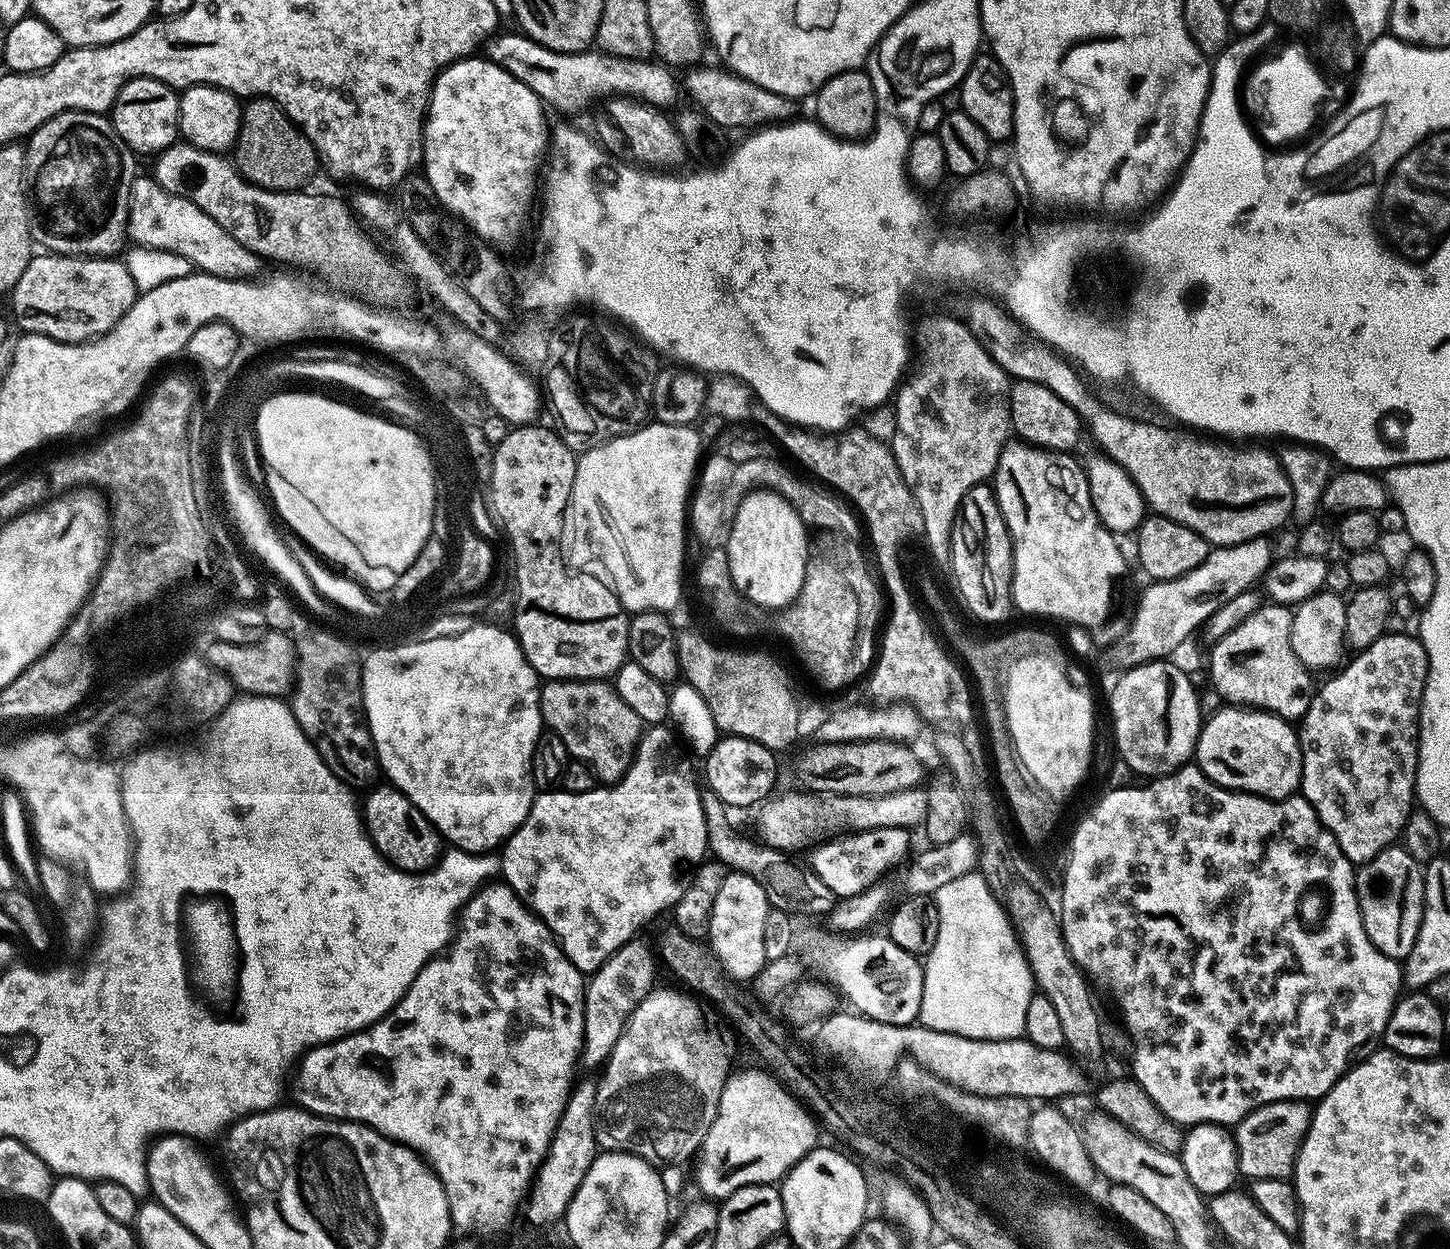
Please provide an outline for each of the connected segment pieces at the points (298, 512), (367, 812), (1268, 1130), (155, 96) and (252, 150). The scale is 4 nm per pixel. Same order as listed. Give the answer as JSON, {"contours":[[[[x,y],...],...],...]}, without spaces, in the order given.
{"contours":[[[[267,469],[265,473],[268,478],[268,488],[279,516],[298,537],[307,543],[304,544],[311,551],[329,563],[334,562],[342,566],[343,568],[340,568],[367,591],[391,591],[399,576],[406,570],[405,568],[393,568],[387,562],[374,562],[373,559],[364,556],[359,544],[356,544],[355,540],[340,531],[340,528],[337,528],[336,524],[333,524],[320,510],[316,501],[310,500],[304,492],[296,488],[296,484],[292,484],[292,481],[288,480],[288,476],[284,476],[284,472]]],[[[391,786],[374,789],[362,800],[362,815],[372,845],[392,867],[399,868],[402,872],[423,874],[439,861],[442,855],[440,833],[424,817],[422,810],[418,810],[418,806],[414,806],[414,802],[410,802],[410,798],[406,798],[406,794],[402,794],[398,789]]],[[[1279,1100],[1254,1110],[1245,1120],[1235,1125],[1234,1137],[1239,1175],[1244,1178],[1248,1176],[1249,1181],[1258,1179],[1288,1180],[1296,1171],[1296,1155],[1299,1154],[1302,1142],[1308,1133],[1312,1114],[1313,1109],[1307,1100]]],[[[135,76],[127,80],[110,109],[114,130],[126,142],[133,153],[159,154],[171,144],[177,143],[180,130],[180,98],[177,89],[161,80]]],[[[258,96],[249,99],[243,105],[240,114],[240,132],[236,135],[236,143],[234,145],[234,163],[241,176],[248,181],[249,184],[256,184],[260,188],[269,188],[272,192],[295,192],[303,189],[304,184],[316,172],[316,164],[318,168],[318,153],[312,141],[305,138],[303,132],[300,131],[300,125],[291,120],[285,112],[280,109],[280,105],[275,100]]]]}

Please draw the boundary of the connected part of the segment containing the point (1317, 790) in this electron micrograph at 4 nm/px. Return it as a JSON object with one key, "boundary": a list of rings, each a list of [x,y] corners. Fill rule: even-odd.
{"boundary":[[[1400,632],[1394,633],[1393,636],[1391,634],[1380,636],[1369,648],[1361,648],[1353,656],[1356,657],[1348,665],[1345,663],[1335,673],[1337,676],[1333,680],[1328,680],[1321,688],[1319,685],[1315,689],[1310,706],[1306,710],[1304,717],[1299,721],[1298,735],[1300,738],[1300,753],[1302,754],[1302,774],[1300,775],[1299,791],[1318,814],[1322,826],[1326,830],[1330,830],[1330,834],[1334,834],[1344,857],[1353,866],[1359,866],[1370,862],[1370,858],[1374,858],[1382,850],[1393,847],[1401,839],[1406,826],[1406,818],[1414,810],[1416,754],[1420,738],[1420,703],[1424,697],[1424,683],[1428,677],[1428,659],[1426,658],[1426,650],[1420,645],[1419,639],[1415,635],[1403,636]]]}

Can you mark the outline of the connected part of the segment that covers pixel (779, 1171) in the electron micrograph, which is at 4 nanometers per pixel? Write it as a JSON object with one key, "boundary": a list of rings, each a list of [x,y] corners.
{"boundary":[[[756,1068],[750,1069],[749,1072],[736,1070],[729,1075],[716,1107],[714,1122],[710,1130],[706,1130],[706,1138],[695,1157],[696,1184],[704,1195],[701,1197],[709,1201],[722,1202],[730,1194],[734,1194],[734,1190],[742,1190],[742,1186],[775,1185],[814,1147],[809,1110],[782,1088],[770,1073]]]}

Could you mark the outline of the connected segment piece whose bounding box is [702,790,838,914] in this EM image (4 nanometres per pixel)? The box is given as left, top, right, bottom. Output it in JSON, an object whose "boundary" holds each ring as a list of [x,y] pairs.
{"boundary":[[[705,791],[702,795],[702,810],[706,818],[706,830],[708,831],[708,852],[715,859],[720,860],[733,872],[745,872],[757,880],[768,892],[768,902],[773,909],[793,910],[797,905],[808,906],[814,910],[831,913],[836,906],[837,897],[811,870],[799,868],[792,861],[793,857],[787,852],[781,852],[779,848],[770,848],[763,843],[746,840],[739,836],[734,829],[728,825],[729,813],[726,805],[718,798],[718,794]]]}

